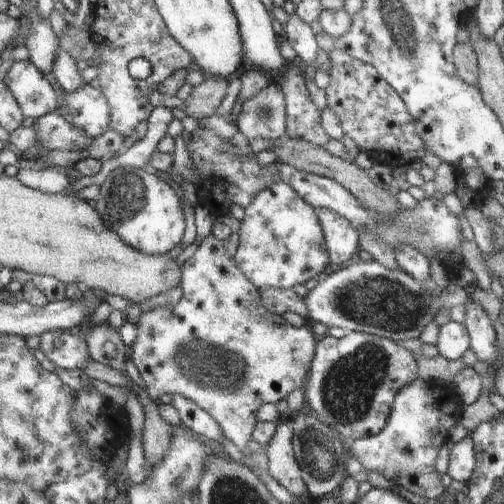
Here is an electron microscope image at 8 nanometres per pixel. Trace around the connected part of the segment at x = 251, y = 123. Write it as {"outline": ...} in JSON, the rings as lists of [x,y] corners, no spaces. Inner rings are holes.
{"outline":[[[275,82],[252,95],[242,103],[236,124],[247,138],[269,138],[277,140],[284,137],[287,129],[285,96]]]}

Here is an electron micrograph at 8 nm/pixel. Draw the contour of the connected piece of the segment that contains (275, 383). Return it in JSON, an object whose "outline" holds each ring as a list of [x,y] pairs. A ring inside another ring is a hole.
{"outline":[[[213,234],[204,238],[194,255],[181,266],[179,286],[183,296],[177,304],[141,312],[141,319],[136,324],[137,337],[131,345],[134,366],[153,399],[161,394],[172,394],[195,402],[218,423],[226,439],[250,456],[252,451],[248,448],[248,441],[258,424],[258,407],[284,400],[293,390],[304,386],[317,340],[309,324],[293,327],[284,317],[264,308],[258,289],[227,255],[223,241]]]}

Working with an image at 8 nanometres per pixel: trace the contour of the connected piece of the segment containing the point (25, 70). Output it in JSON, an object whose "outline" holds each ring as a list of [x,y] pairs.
{"outline":[[[14,62],[3,80],[16,99],[24,118],[40,118],[58,110],[58,99],[48,79],[34,63]]]}

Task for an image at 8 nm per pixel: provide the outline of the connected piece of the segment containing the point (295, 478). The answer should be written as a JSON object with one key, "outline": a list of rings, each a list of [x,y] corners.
{"outline":[[[277,422],[275,433],[264,448],[269,460],[269,474],[293,497],[308,495],[308,489],[301,477],[301,470],[293,451],[294,427],[291,422]]]}

